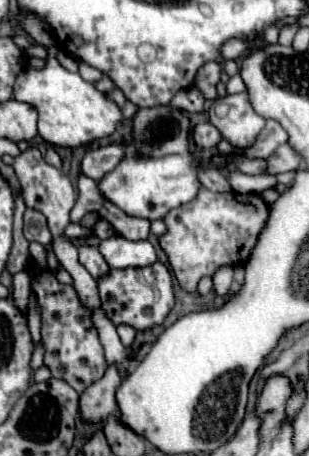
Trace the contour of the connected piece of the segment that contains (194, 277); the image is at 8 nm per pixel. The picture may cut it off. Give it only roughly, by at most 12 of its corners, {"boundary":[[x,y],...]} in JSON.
{"boundary":[[213,193],[165,217],[159,243],[195,291],[219,265],[247,261],[269,207]]}

